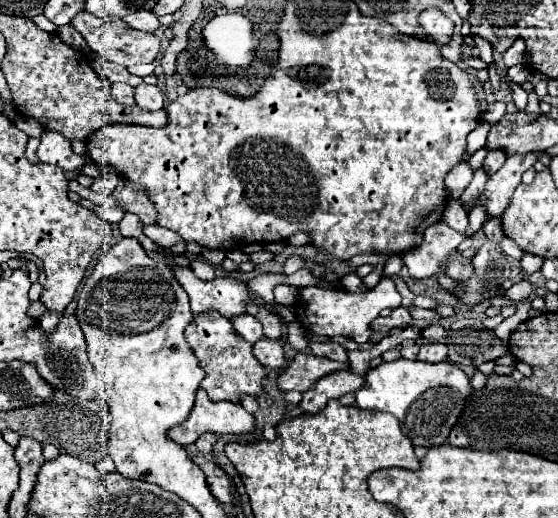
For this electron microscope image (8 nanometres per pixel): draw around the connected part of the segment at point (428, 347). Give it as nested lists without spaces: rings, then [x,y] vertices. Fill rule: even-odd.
[[[425,343],[421,345],[417,359],[427,361],[427,363],[447,361],[447,345],[445,343]]]

